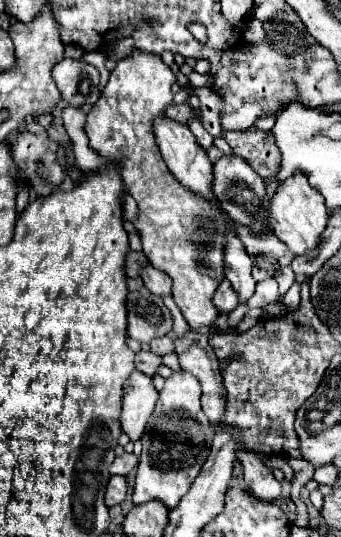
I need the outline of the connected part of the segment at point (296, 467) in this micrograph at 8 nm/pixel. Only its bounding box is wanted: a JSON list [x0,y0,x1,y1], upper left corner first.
[285,458,315,500]

